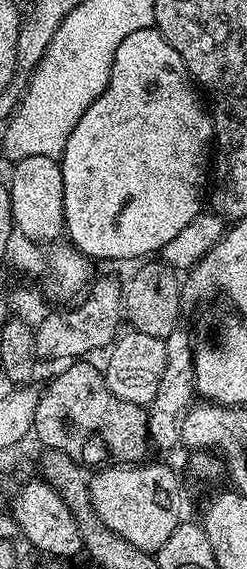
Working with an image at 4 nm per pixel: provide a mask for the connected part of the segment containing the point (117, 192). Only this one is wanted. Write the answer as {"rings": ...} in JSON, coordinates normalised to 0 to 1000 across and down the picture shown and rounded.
{"rings":[[[628,49],[530,56],[498,77],[466,91],[466,105],[449,120],[449,134],[425,160],[405,165],[336,197],[320,218],[304,218],[304,232],[271,246],[271,260],[247,269],[239,286],[251,299],[251,362],[263,367],[259,409],[275,424],[308,438],[324,439],[348,453],[389,457],[389,453],[563,453],[583,455],[591,450],[619,450],[648,443],[676,429],[676,422],[709,422],[789,380],[818,374],[814,362],[814,311],[834,311],[838,293],[854,285],[854,251],[866,248],[862,209],[834,181],[814,181],[818,167],[789,149],[781,137],[765,132],[761,120],[749,118],[749,107],[733,104],[733,95],[660,70],[660,63]]]}

